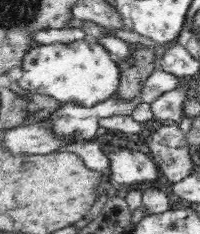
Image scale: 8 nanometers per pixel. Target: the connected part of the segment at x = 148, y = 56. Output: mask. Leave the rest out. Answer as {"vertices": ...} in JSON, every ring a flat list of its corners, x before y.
{"vertices":[[143,46,137,51,137,56,139,63,127,65,120,76,119,86,115,94,118,98,126,101,136,97,143,88,146,79,154,73,154,70,158,69,158,60,156,65,151,65,151,62,156,59,154,48]]}

